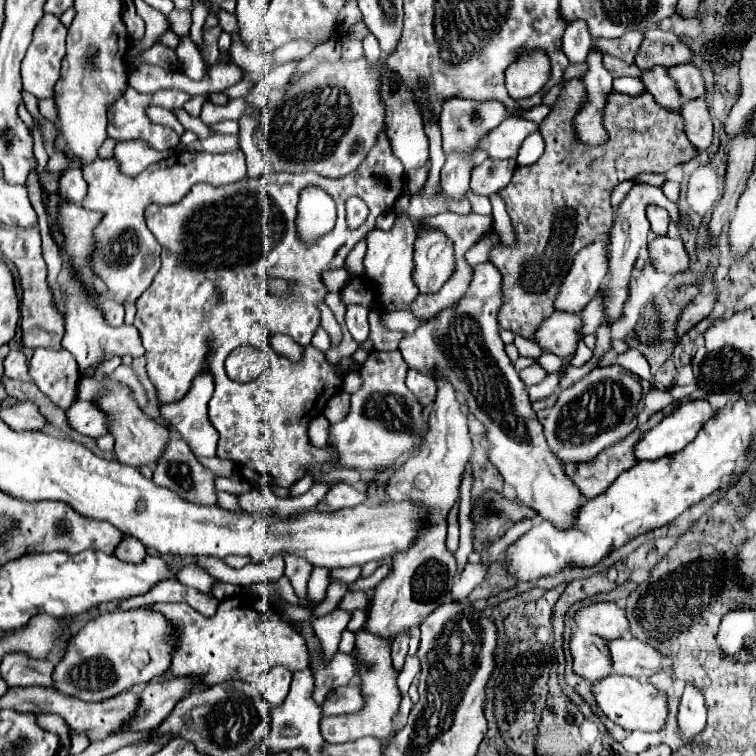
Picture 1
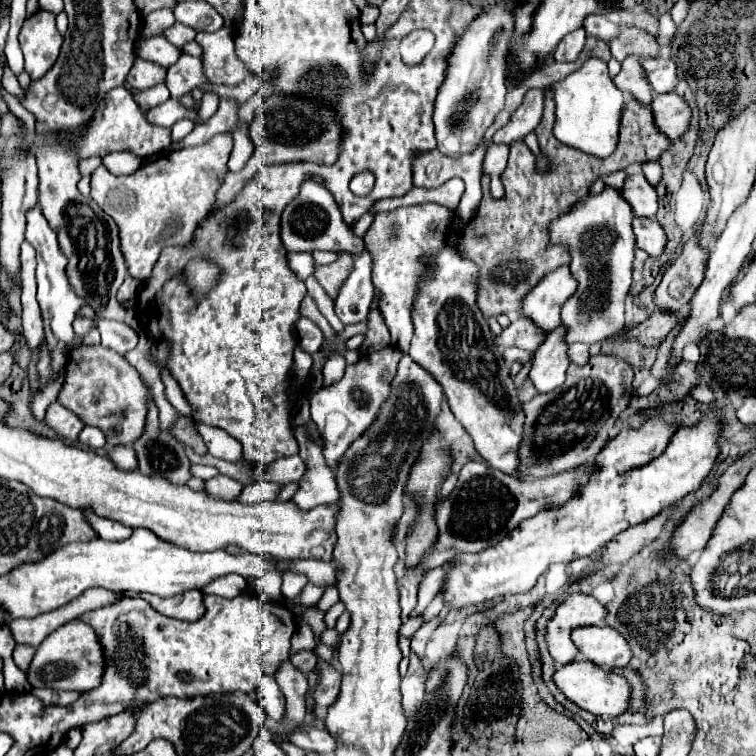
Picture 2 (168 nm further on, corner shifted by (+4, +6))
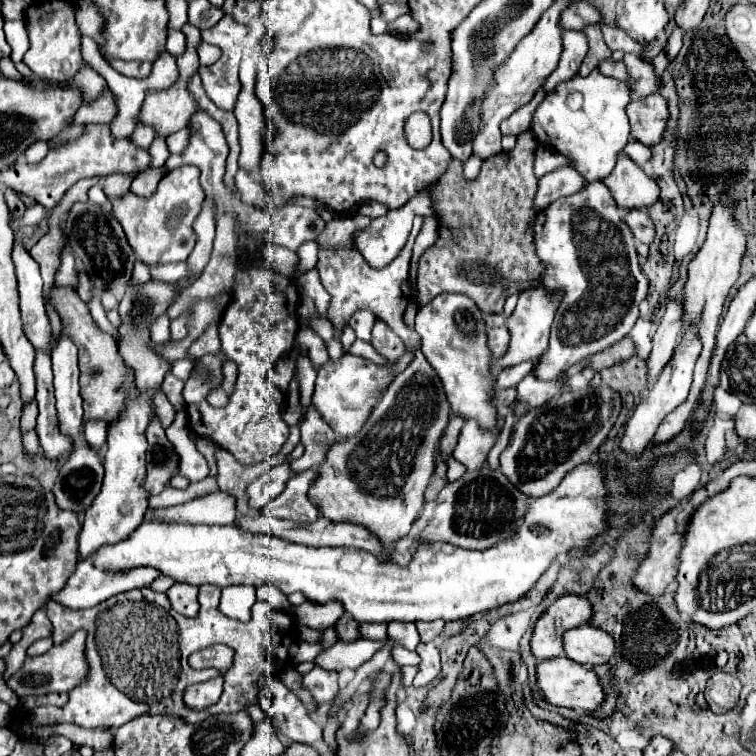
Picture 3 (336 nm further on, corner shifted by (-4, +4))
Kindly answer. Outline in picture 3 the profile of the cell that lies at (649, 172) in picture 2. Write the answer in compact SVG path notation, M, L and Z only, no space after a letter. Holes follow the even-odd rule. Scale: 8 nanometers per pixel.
M630 140L626 146L624 146L624 154L634 160L638 166L642 166L648 158L650 158L650 150L648 146L644 146L642 142L636 142L636 140Z

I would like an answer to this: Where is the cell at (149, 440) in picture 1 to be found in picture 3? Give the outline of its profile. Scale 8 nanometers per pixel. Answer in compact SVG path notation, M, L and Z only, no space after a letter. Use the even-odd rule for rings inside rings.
M52 286L50 288L50 306L58 312L62 320L62 332L68 334L68 338L78 348L78 366L80 366L80 392L84 398L84 422L88 420L104 420L112 422L116 414L120 414L120 406L124 406L124 398L128 398L128 390L124 390L124 362L120 362L120 354L116 350L116 342L110 334L102 332L96 322L92 320L88 306L80 300L78 292L74 288L66 286Z

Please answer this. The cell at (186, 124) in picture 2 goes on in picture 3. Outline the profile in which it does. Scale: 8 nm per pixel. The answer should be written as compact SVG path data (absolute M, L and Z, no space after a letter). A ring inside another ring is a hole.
M158 138L158 140L154 140L152 146L148 148L148 154L150 154L150 164L148 164L148 168L158 168L158 166L162 166L162 164L166 162L168 152L166 152L166 142L164 142L164 140L166 140L166 138Z

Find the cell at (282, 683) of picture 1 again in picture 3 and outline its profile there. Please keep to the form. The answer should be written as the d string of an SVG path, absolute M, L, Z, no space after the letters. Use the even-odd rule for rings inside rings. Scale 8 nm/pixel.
M274 678L260 692L260 706L280 736L304 744L322 740L322 726L312 720L302 700L280 678Z

